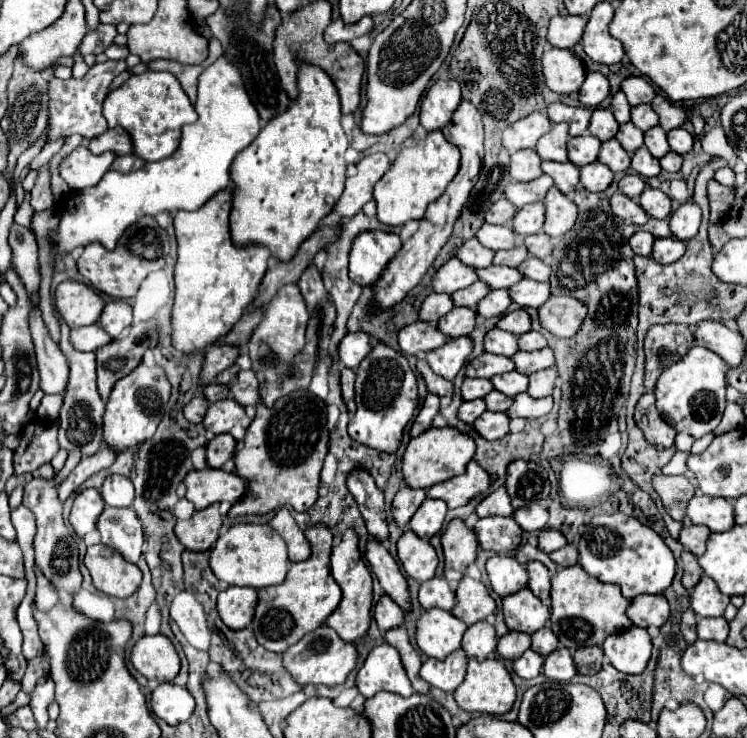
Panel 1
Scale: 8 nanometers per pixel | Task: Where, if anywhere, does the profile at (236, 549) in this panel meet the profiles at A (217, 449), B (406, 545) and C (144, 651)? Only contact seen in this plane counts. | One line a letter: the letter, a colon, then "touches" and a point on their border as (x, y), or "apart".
A: apart
B: apart
C: apart

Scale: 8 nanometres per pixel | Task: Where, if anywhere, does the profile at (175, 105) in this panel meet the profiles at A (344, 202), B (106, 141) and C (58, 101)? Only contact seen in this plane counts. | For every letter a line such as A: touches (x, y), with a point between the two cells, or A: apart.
A: apart
B: touches (127, 132)
C: touches (102, 110)

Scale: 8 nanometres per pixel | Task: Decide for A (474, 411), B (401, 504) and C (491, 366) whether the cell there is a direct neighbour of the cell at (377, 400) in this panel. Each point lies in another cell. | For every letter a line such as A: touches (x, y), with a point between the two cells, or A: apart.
A: apart
B: apart
C: apart

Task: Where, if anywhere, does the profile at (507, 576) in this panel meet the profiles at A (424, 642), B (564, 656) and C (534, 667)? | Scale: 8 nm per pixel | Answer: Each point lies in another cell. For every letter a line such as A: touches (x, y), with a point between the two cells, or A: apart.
A: apart
B: apart
C: apart

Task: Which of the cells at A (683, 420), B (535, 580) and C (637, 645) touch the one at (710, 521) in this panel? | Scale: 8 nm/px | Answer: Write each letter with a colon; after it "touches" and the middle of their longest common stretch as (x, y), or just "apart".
A: apart
B: apart
C: apart

